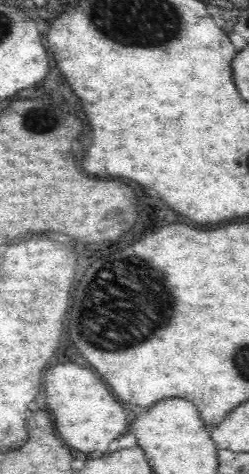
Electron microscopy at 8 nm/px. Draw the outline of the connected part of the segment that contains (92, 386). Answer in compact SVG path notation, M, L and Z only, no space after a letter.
M58 364L44 374L48 408L64 442L80 452L106 452L110 442L126 432L126 412L108 392L104 382L78 364Z

